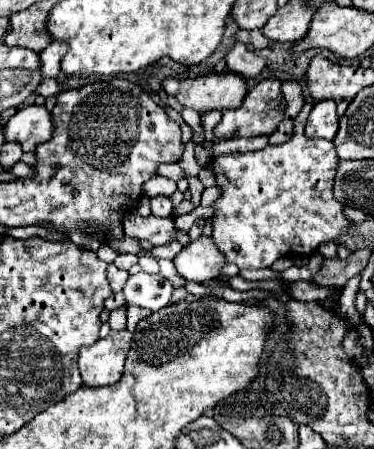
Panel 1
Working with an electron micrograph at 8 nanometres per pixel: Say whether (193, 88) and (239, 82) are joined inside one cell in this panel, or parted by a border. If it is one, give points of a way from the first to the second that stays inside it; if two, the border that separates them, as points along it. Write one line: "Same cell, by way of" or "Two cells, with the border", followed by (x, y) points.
Same cell, by way of (195, 89)

